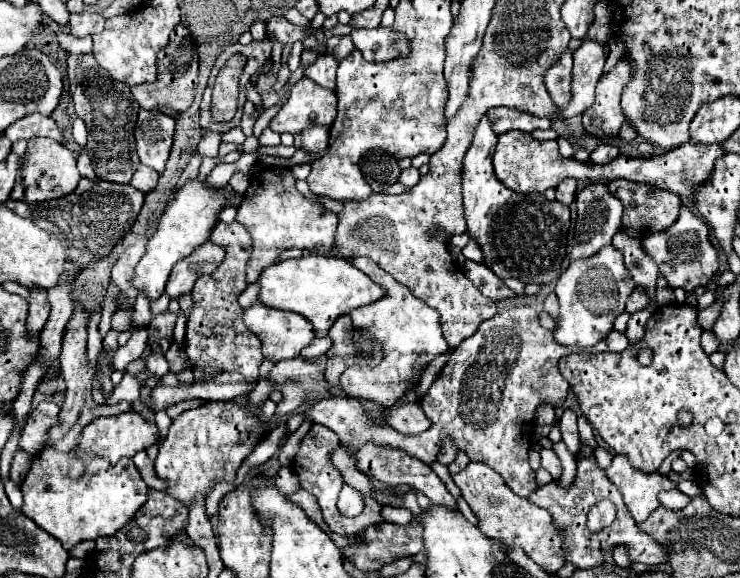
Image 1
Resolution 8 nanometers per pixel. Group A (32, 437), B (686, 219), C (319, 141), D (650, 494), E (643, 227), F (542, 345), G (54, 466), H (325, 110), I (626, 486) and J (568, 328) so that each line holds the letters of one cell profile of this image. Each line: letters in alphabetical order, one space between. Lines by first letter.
A
B
C
D I
E
F
G
H
J

